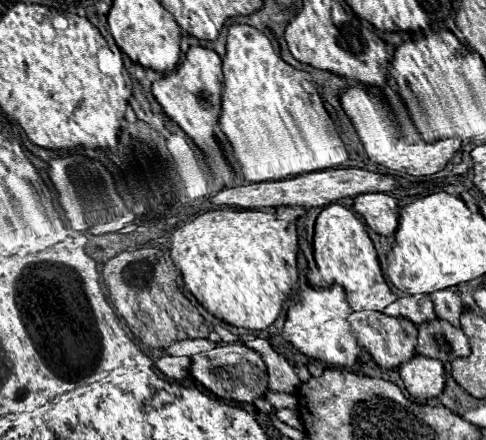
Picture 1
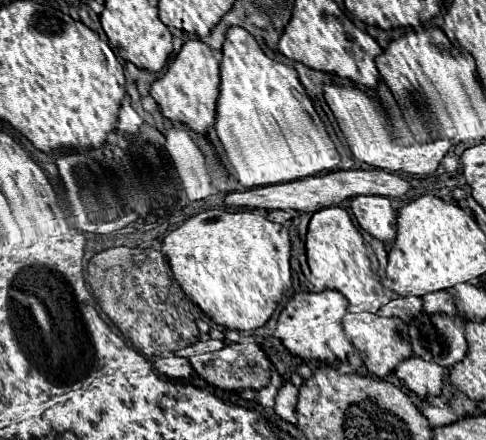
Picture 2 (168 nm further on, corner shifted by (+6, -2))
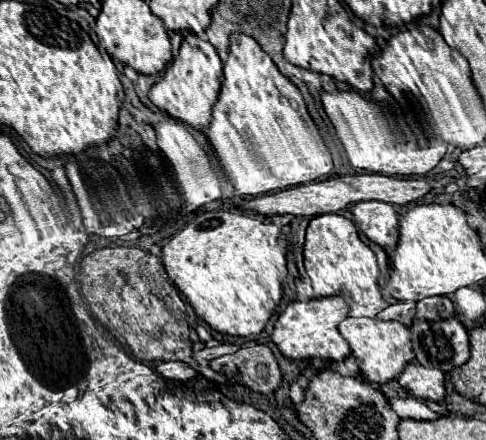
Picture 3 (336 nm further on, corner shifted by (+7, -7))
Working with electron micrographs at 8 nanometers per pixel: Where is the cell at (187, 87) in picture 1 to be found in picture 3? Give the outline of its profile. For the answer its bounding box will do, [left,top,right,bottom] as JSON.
[149,33,223,129]

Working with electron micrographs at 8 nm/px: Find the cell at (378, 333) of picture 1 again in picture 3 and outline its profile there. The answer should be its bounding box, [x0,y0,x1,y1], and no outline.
[339,317,413,383]

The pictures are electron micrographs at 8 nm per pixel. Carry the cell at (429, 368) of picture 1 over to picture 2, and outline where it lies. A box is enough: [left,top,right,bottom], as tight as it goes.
[396,356,444,398]

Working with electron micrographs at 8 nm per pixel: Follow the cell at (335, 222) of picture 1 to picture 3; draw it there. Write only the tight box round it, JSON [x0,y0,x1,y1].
[305,213,393,317]

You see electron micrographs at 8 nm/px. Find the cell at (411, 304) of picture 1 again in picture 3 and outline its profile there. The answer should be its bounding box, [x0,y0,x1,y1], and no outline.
[377,301,415,327]

